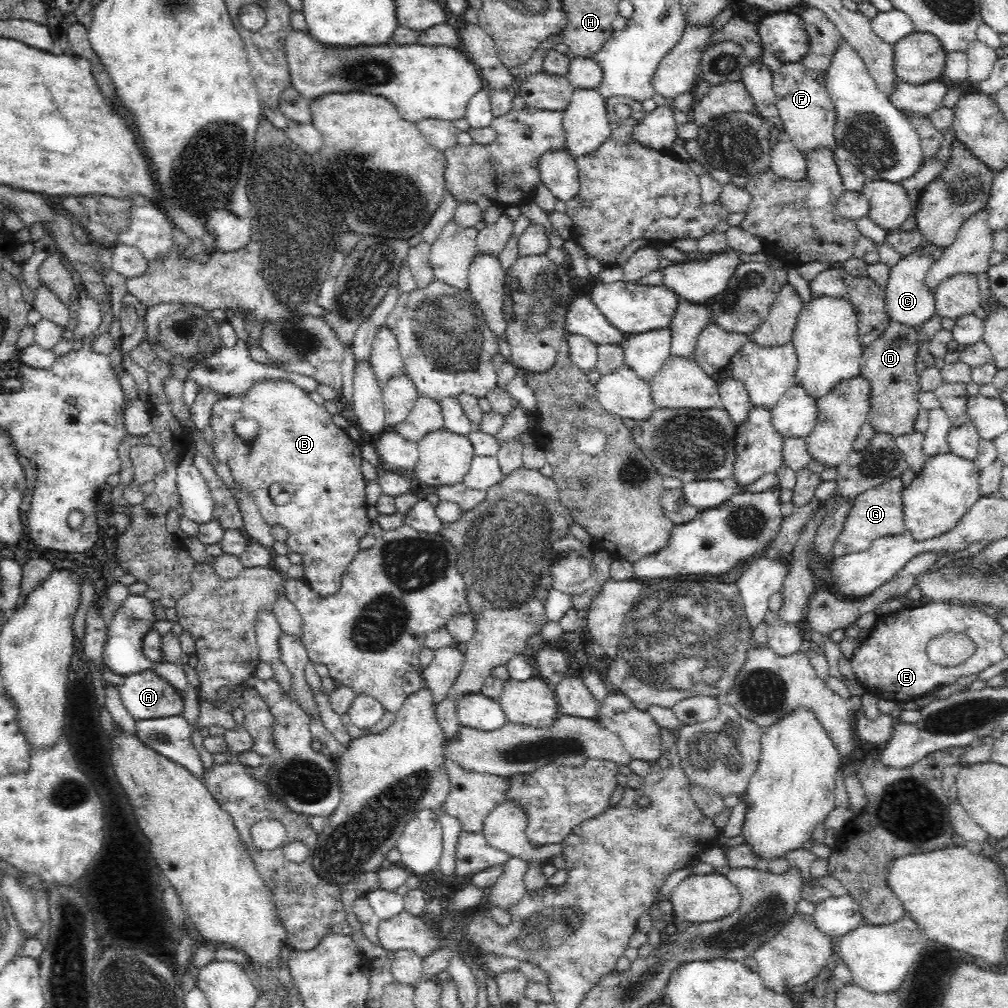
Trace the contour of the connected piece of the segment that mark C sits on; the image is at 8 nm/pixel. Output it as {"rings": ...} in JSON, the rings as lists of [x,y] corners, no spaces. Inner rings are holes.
{"rings":[[[914,250],[914,254],[908,254],[895,264],[888,276],[886,288],[884,288],[883,311],[888,323],[901,324],[902,327],[909,327],[918,330],[935,313],[935,299],[923,285],[925,272],[933,262]]]}

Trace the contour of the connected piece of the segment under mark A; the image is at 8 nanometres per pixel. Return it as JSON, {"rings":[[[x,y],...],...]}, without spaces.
{"rings":[[[150,670],[125,676],[118,689],[121,703],[136,721],[176,716],[183,710],[175,689]]]}

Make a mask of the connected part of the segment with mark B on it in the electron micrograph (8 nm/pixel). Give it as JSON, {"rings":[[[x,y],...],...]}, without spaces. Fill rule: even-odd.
{"rings":[[[282,381],[259,385],[246,399],[218,399],[212,406],[209,427],[215,436],[214,451],[219,462],[230,467],[236,482],[251,486],[266,522],[270,526],[284,528],[287,550],[302,556],[303,580],[312,592],[321,599],[336,594],[348,563],[360,552],[359,540],[371,532],[364,497],[367,482],[361,472],[360,462],[363,459],[360,446],[333,424],[332,416],[322,405],[316,405],[308,393]],[[246,417],[258,420],[260,434],[256,440],[244,444],[234,436],[232,425],[237,419]],[[277,482],[288,482],[294,486],[294,493],[287,504],[275,504],[268,493],[270,486]]]}

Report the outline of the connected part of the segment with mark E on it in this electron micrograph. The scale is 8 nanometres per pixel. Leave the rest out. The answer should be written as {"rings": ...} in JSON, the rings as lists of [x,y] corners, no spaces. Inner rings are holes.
{"rings":[[[930,602],[920,606],[914,606],[910,609],[902,609],[901,611],[886,614],[886,616],[878,617],[874,626],[870,629],[868,636],[861,642],[861,645],[855,648],[851,659],[848,660],[848,666],[852,666],[852,674],[854,674],[854,684],[862,686],[866,693],[870,693],[877,699],[895,701],[896,703],[906,703],[916,701],[923,696],[930,696],[937,690],[954,684],[958,678],[968,676],[968,674],[978,674],[988,670],[990,666],[998,664],[1000,660],[1004,660],[1005,654],[1002,648],[1002,636],[1007,632],[1002,628],[1002,624],[998,622],[994,616],[988,616],[983,608],[978,606],[960,606],[946,603]],[[944,631],[962,631],[976,641],[978,650],[974,657],[962,666],[956,666],[954,670],[944,670],[940,666],[936,666],[930,662],[925,653],[928,639],[935,634]]]}

